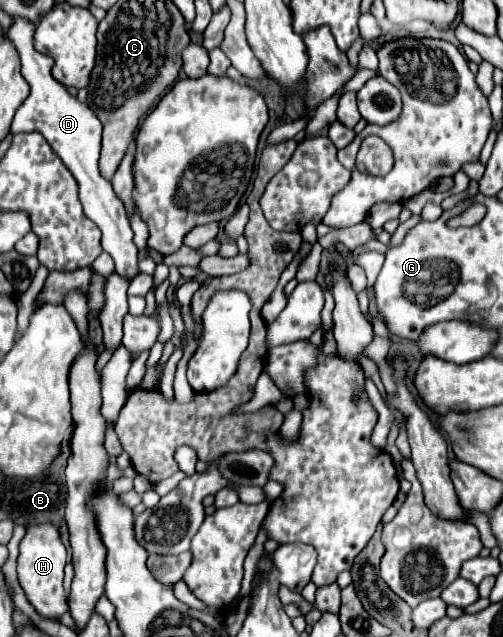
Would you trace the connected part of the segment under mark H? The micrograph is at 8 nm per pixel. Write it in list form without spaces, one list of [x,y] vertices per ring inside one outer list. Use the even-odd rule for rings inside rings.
[[[38,524],[30,526],[24,540],[20,542],[20,556],[18,556],[18,582],[28,598],[28,602],[34,606],[34,610],[42,618],[56,620],[62,614],[68,612],[66,592],[62,588],[64,578],[64,564],[66,564],[66,548],[60,542],[58,528],[52,524]]]

